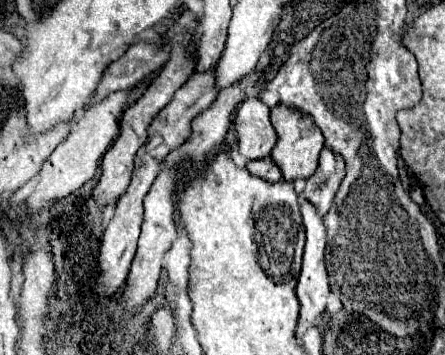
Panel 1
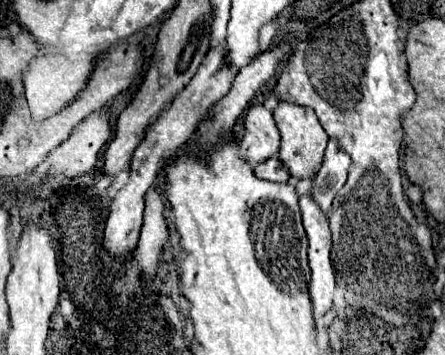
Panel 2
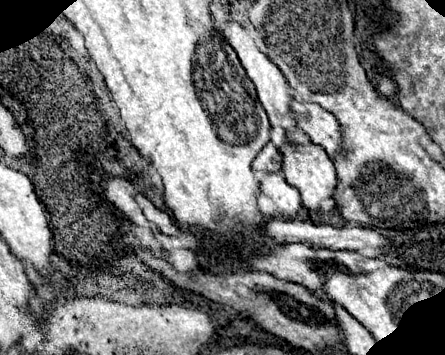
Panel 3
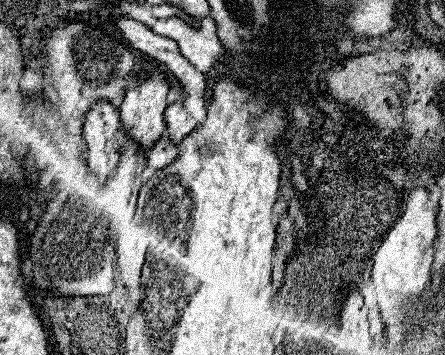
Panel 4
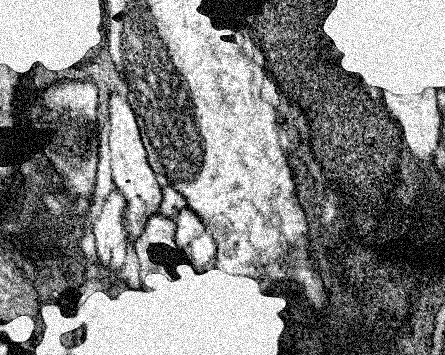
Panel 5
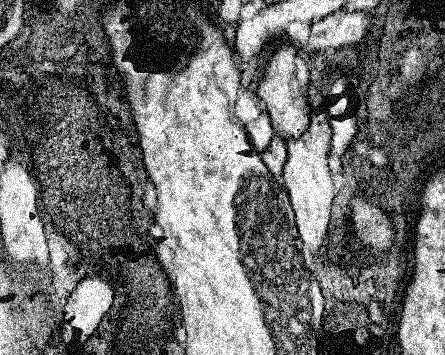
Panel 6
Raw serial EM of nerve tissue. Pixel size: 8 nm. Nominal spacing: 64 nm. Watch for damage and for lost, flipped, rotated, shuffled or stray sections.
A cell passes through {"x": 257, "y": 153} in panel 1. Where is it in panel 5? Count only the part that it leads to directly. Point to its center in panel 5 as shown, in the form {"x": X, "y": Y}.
{"x": 190, "y": 226}

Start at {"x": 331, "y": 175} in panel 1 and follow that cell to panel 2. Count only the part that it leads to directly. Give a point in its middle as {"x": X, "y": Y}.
{"x": 330, "y": 178}

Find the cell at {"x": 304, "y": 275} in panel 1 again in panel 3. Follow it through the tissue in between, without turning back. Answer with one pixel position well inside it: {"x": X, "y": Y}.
{"x": 275, "y": 97}

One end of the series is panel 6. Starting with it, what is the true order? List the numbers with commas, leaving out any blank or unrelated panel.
6, 5, 4, 3, 2, 1

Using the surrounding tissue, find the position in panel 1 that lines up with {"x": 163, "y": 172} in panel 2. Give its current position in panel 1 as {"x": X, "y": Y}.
{"x": 165, "y": 171}

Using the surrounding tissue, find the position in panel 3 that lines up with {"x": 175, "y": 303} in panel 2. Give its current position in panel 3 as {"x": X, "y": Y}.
{"x": 109, "y": 107}

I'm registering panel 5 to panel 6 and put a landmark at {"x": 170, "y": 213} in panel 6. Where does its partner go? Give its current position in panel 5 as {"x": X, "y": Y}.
{"x": 270, "y": 138}

